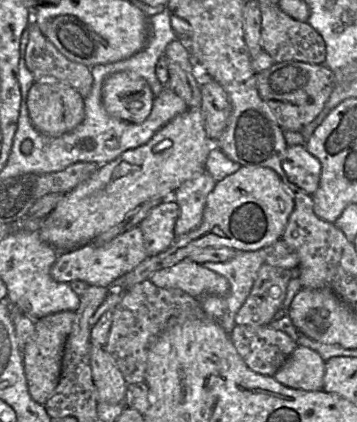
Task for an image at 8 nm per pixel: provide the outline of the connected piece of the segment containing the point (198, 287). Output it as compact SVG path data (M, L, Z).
M190 259L155 272L149 280L157 287L180 289L194 298L224 296L230 289L225 277Z

